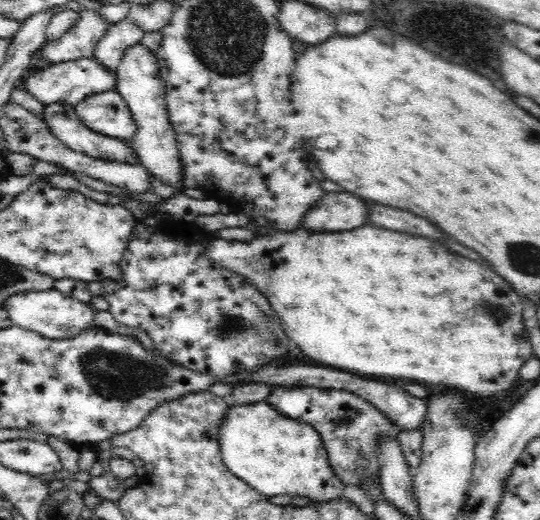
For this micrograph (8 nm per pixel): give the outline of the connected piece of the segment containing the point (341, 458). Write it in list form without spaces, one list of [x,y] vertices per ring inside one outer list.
[[[302,386],[297,389],[292,387],[278,387],[265,399],[276,411],[286,417],[293,415],[300,423],[310,424],[318,434],[322,444],[326,447],[328,466],[334,476],[344,485],[356,485],[365,489],[376,482],[379,483],[379,459],[377,449],[388,438],[396,439],[397,429],[393,423],[375,405],[368,403],[363,397],[340,389],[322,389],[314,386]]]

